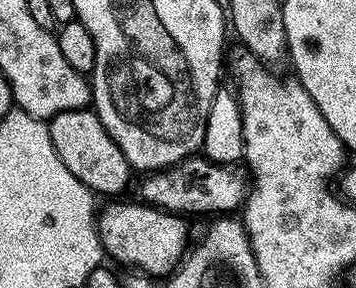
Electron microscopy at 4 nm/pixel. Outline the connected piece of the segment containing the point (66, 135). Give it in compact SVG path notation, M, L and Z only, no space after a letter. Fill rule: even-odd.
M95 110L58 113L48 123L48 132L58 157L62 157L62 165L66 165L66 169L70 169L70 173L74 173L74 177L78 177L78 181L82 181L82 185L89 187L97 196L116 197L119 191L127 189L134 176L133 168L128 166L122 149L118 149L110 133L106 133Z

